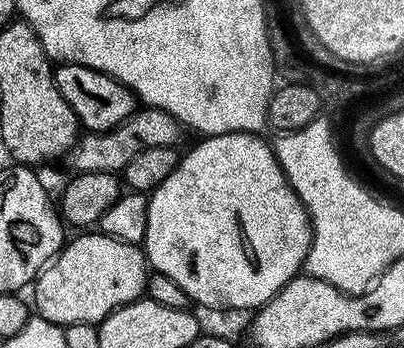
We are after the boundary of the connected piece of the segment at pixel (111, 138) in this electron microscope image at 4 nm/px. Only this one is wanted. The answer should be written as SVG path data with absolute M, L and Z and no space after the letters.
M145 106L114 130L87 132L78 140L74 148L76 168L79 172L108 172L118 173L128 167L130 161L146 148L176 147L184 134L183 124L157 107Z

